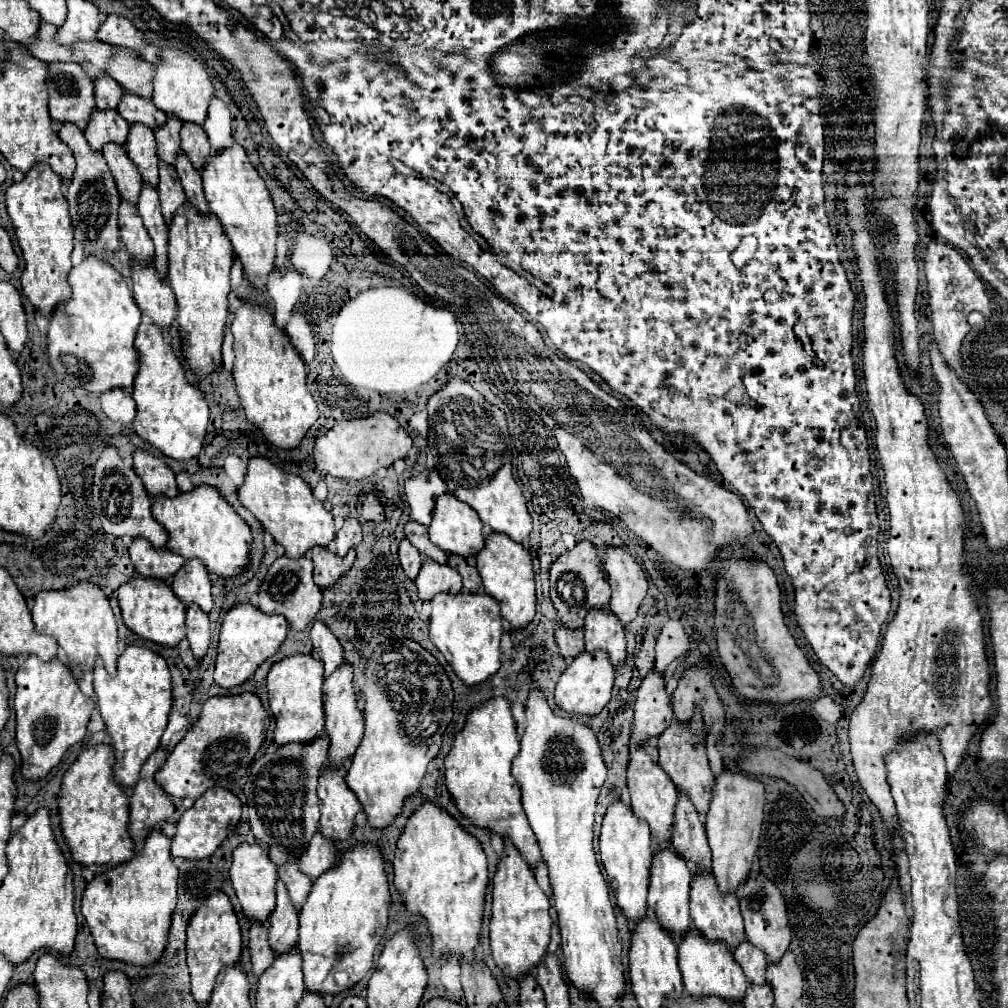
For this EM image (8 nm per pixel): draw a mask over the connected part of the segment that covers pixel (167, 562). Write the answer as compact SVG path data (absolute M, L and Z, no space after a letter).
M135 538L129 546L129 556L135 570L145 578L171 580L185 564L183 556L177 556L169 550L157 550L147 540Z

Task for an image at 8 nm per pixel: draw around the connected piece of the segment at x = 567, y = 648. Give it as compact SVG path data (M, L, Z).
M559 624L559 628L555 630L555 642L559 646L559 654L565 660L573 660L575 656L579 656L585 648L583 648L583 632L581 628L571 630Z

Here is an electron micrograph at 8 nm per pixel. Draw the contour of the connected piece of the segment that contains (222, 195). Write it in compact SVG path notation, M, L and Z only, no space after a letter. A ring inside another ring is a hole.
M235 140L231 148L209 156L201 174L203 174L203 190L209 202L209 210L219 218L223 232L231 240L235 258L241 262L245 278L255 288L267 290L267 278L275 268L275 256L277 256L277 246L275 246L277 214L263 178L259 178L243 146L239 146Z

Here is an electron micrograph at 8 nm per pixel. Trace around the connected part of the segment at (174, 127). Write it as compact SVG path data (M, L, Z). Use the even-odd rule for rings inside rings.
M169 120L165 128L161 128L161 132L155 132L155 140L157 140L157 156L159 160L175 166L175 158L181 152L179 148L179 132L181 132L181 124L177 124L177 120Z

